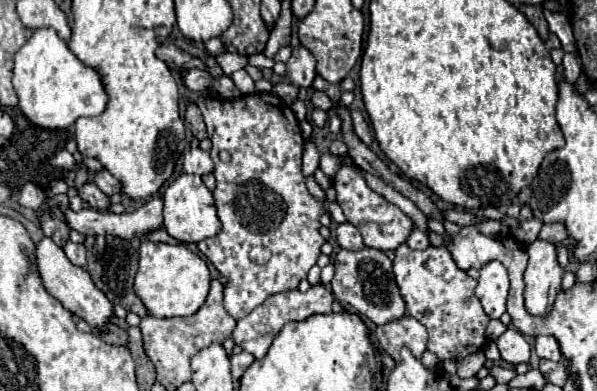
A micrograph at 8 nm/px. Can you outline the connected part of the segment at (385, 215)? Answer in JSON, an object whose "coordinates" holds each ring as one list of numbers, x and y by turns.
{"coordinates":[[342,165,336,171,334,189,338,193,336,201,342,207,346,221,352,223,362,233,366,247,374,247,374,249,380,249,380,251,394,251,398,245,402,245,406,241,406,237,414,229,412,221,396,205,388,203,384,197,374,193,354,167]]}

